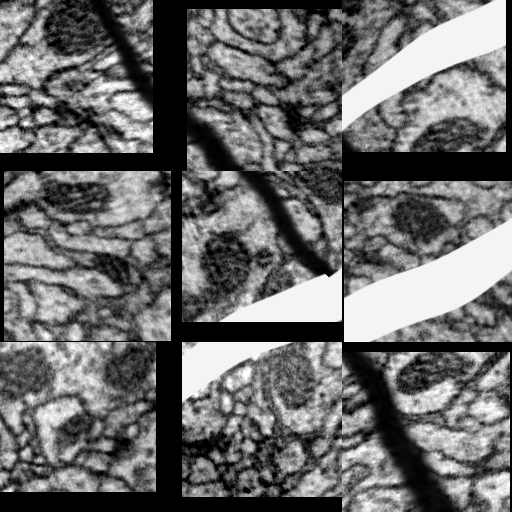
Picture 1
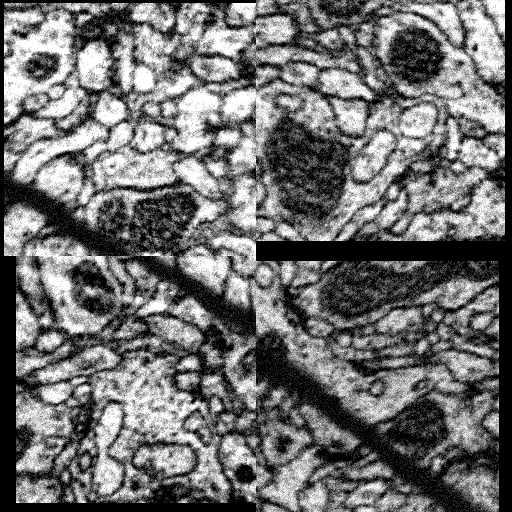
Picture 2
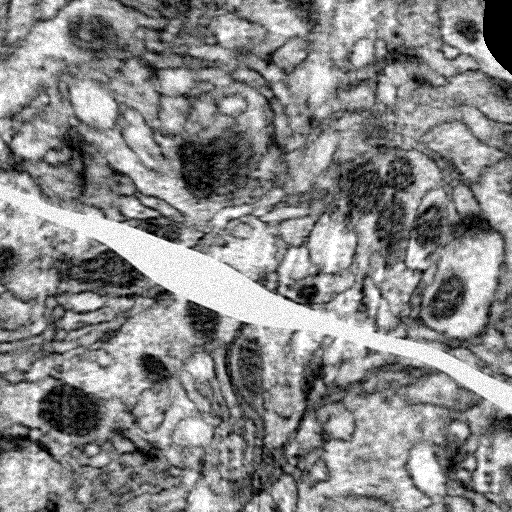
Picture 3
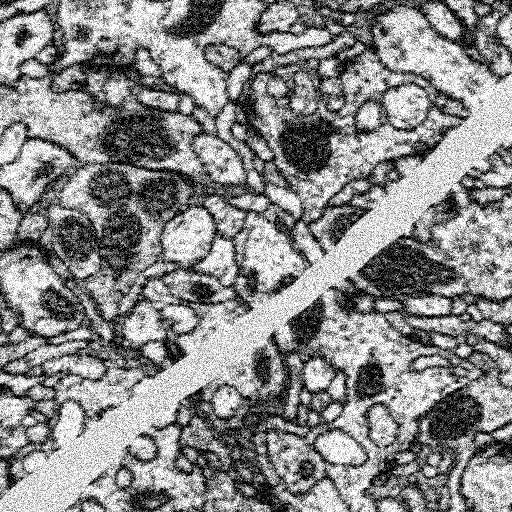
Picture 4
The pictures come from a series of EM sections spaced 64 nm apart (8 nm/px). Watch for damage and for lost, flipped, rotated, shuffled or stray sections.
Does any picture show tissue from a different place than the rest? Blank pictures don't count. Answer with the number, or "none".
none

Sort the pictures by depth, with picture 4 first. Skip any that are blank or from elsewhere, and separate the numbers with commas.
4, 3, 2, 1

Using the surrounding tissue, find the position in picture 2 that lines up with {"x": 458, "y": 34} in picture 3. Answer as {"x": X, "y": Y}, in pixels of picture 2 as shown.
{"x": 49, "y": 73}

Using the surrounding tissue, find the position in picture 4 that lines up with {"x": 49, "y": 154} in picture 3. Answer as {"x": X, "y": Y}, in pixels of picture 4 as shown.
{"x": 480, "y": 181}

